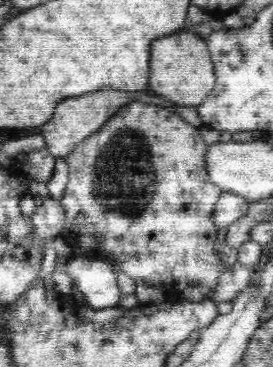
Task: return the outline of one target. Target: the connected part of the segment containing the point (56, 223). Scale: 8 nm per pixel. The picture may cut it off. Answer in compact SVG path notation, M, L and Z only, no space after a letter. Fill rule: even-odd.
M48 198L39 200L38 208L31 218L37 228L37 238L41 238L47 248L62 233L68 215L60 200Z

